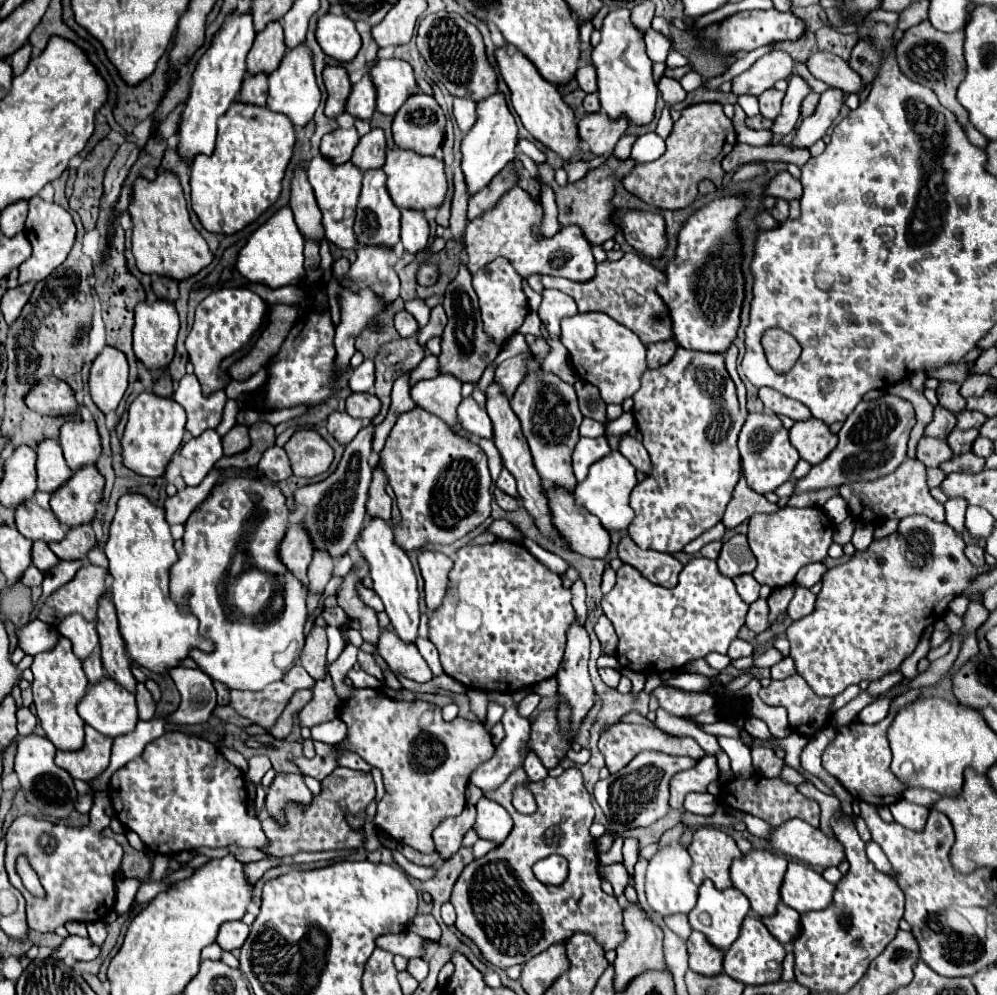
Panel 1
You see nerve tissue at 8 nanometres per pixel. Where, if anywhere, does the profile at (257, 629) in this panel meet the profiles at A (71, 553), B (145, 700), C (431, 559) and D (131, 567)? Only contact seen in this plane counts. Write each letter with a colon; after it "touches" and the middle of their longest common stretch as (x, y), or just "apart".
A: apart
B: apart
C: apart
D: touches (188, 613)

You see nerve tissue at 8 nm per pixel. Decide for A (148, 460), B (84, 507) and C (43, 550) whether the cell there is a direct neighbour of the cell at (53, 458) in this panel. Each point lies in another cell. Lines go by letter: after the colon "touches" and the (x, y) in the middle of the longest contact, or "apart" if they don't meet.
A: apart
B: touches (63, 483)
C: apart

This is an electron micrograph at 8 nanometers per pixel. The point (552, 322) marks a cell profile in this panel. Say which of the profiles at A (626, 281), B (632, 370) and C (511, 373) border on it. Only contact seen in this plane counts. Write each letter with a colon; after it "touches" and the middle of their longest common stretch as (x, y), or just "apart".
A: touches (567, 294)
B: touches (562, 320)
C: apart

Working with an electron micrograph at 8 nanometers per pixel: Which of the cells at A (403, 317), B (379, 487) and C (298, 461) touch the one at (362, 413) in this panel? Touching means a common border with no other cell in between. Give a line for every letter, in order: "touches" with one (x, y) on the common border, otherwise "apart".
A: apart
B: apart
C: apart

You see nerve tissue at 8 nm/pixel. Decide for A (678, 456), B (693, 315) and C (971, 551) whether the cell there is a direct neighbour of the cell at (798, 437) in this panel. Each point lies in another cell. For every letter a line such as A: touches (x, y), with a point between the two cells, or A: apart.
A: apart
B: apart
C: apart

